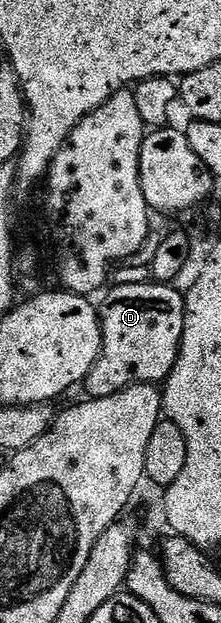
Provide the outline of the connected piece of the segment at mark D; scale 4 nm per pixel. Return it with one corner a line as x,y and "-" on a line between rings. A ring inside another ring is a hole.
146,282
112,286
102,296
103,304
98,304
103,344
85,380
86,394
92,399
109,397
138,383
162,384
177,361
187,312
184,292
175,285

